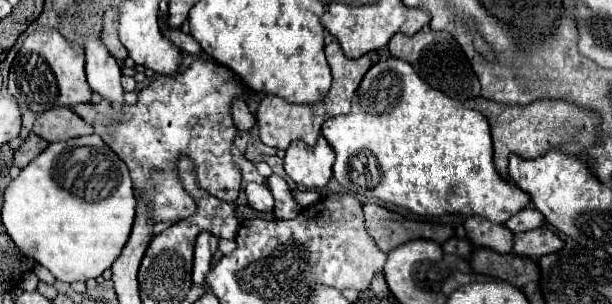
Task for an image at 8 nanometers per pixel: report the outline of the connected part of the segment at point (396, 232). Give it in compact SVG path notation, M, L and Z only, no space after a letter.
M376 203L364 205L366 215L366 229L376 241L378 249L384 253L390 253L402 243L408 243L412 239L432 239L436 243L444 243L448 237L454 235L454 229L444 225L432 225L424 221L394 221L384 219L384 207Z

